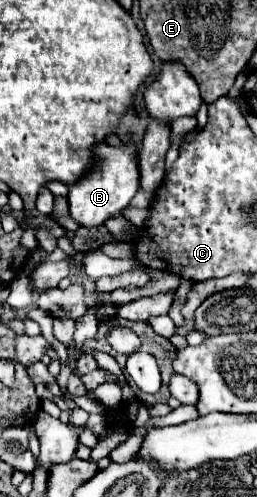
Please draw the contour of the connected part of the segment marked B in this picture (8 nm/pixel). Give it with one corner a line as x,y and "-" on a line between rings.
100,145
96,147
98,163
96,167
86,175
86,179
70,185
68,193
68,205
70,205
70,215
72,219
88,229
88,231
98,231
106,219
120,215
130,199
138,191
138,163
136,163
136,145
122,145
122,147
112,147
112,145

